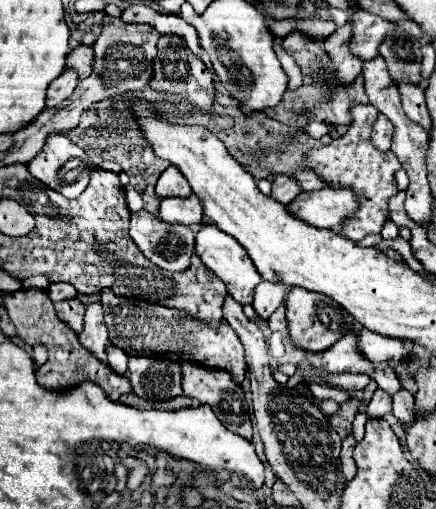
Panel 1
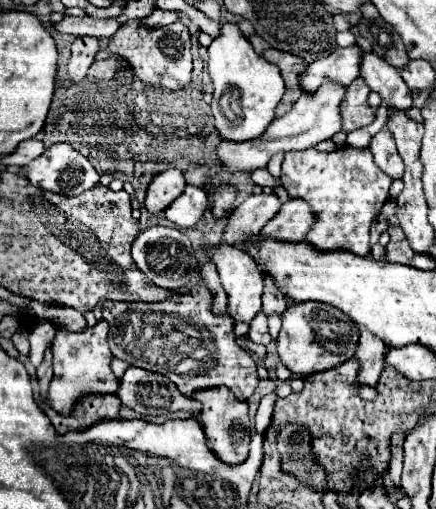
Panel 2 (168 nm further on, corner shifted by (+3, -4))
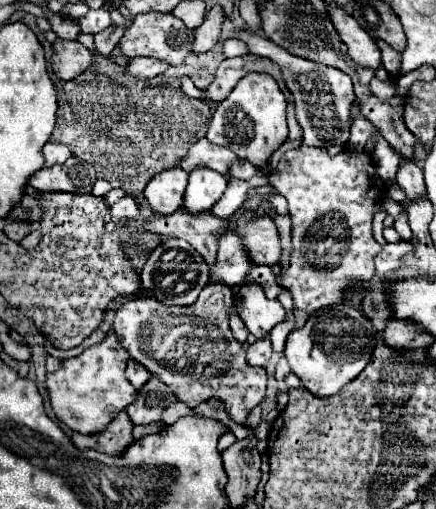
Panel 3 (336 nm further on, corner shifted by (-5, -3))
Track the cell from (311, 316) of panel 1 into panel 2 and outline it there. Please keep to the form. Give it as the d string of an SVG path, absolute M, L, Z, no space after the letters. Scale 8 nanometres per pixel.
M299 302L291 304L283 312L283 326L277 338L277 350L281 362L295 374L311 374L333 368L347 362L355 354L355 344L359 340L359 328L349 316L343 316L337 308L323 302Z

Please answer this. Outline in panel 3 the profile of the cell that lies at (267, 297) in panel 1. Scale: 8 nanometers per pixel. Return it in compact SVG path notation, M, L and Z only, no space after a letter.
M257 339L249 349L247 349L247 363L253 367L265 367L265 363L271 357L271 339Z

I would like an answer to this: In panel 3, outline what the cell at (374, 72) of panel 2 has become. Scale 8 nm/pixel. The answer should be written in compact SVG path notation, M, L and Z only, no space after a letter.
M331 3L327 5L327 11L331 15L331 23L335 25L341 41L349 47L347 51L349 57L363 67L377 69L381 65L381 51L375 45L375 41L369 37L369 33L343 7Z

